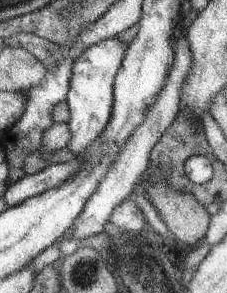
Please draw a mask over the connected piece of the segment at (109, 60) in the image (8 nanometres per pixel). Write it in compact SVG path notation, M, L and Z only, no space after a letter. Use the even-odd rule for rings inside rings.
M119 36L111 37L89 46L75 59L75 65L71 71L69 91L66 95L71 117L68 121L71 131L71 141L68 147L71 153L79 156L79 153L97 139L111 119L111 111L114 101L114 81L128 45L120 41Z

